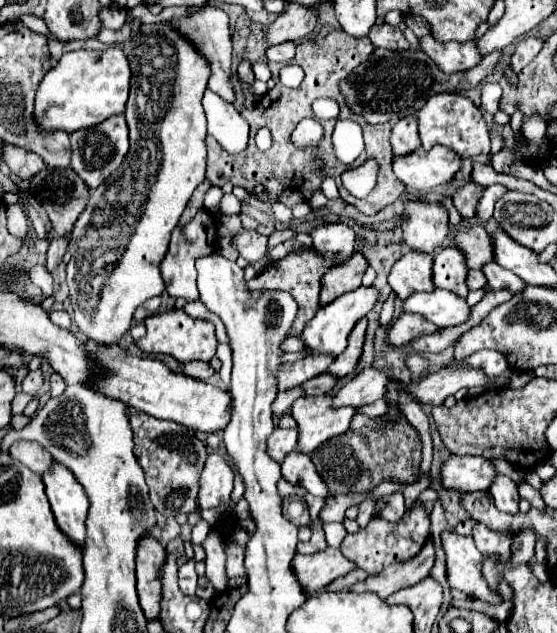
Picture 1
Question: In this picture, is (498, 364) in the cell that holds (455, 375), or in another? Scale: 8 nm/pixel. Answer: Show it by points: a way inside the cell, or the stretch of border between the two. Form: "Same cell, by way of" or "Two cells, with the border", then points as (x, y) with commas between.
Two cells, with the border (459, 362), (460, 365), (467, 365), (472, 367), (472, 369), (481, 369), (482, 373), (484, 373), (484, 375), (488, 377), (490, 381)

